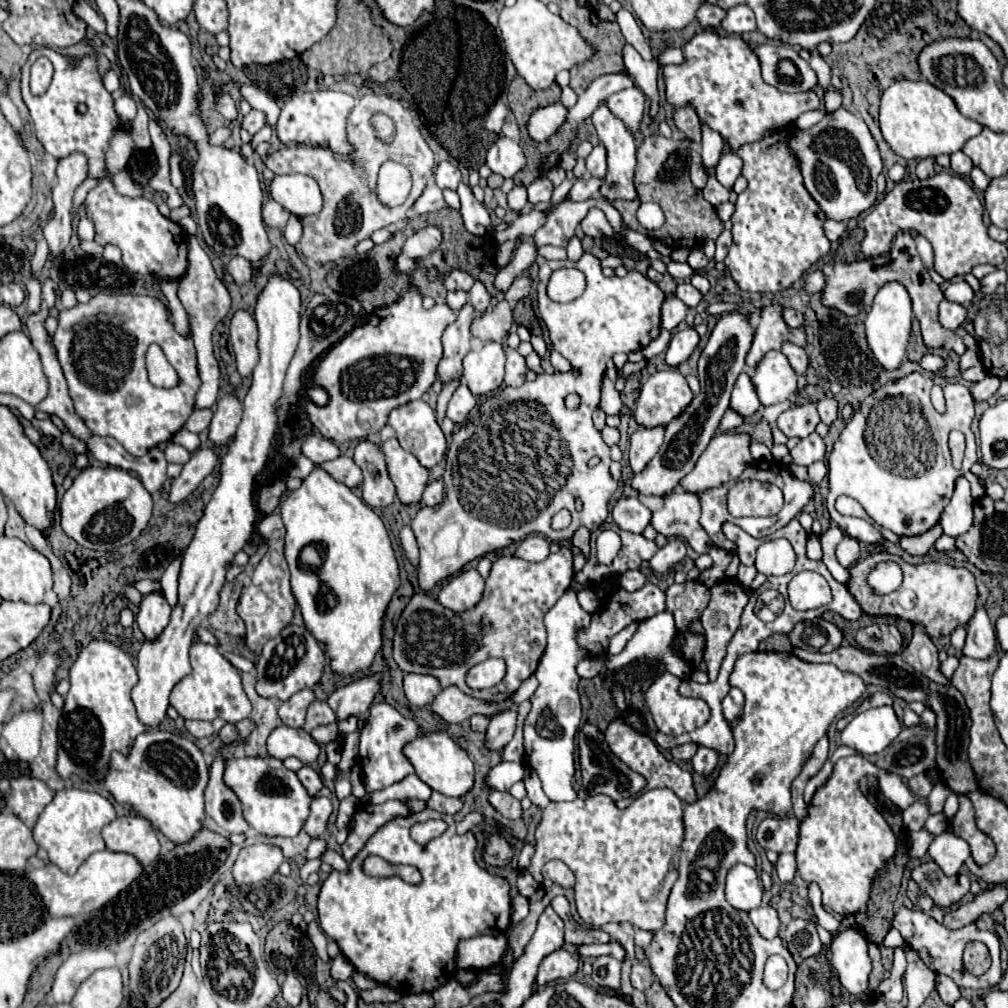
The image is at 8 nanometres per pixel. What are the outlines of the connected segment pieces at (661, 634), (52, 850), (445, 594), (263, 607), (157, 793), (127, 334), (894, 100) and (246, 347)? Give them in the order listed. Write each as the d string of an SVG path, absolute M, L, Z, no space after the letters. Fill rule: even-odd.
M659 612L659 616L651 616L639 622L635 636L627 642L623 652L617 656L605 656L605 666L609 670L617 670L633 660L649 658L649 660L663 662L671 674L685 678L691 674L691 668L683 658L671 652L671 640L675 632L677 630L675 630L673 616L669 612Z
M63 788L41 812L37 824L33 826L33 838L37 846L47 850L49 862L59 866L67 874L75 874L77 868L87 860L87 856L105 850L101 830L115 818L115 808L107 798L81 788Z
M469 568L451 576L441 586L437 600L445 608L451 608L455 612L465 612L481 600L483 588L485 588L485 580L481 578L481 574L475 568Z
M269 514L259 522L259 532L267 538L269 550L257 564L251 584L243 588L237 612L241 620L245 622L247 634L245 634L245 644L253 654L259 654L263 644L271 638L275 638L291 620L293 620L293 610L295 610L295 598L289 586L289 568L283 556L283 538L285 538L285 526L279 514Z
M151 730L137 736L129 754L111 754L103 786L119 804L127 804L135 814L147 818L171 842L183 844L201 830L205 818L203 790L207 778L209 768L201 750L191 740L173 732Z
M93 296L87 304L77 304L73 308L61 310L57 318L59 326L55 332L55 348L57 358L61 362L63 374L69 384L69 394L75 402L77 416L99 436L115 438L129 454L143 456L153 446L171 440L187 422L193 412L195 394L199 390L199 372L197 372L197 356L191 338L183 338L175 332L169 322L167 308L157 298L141 298L141 296ZM151 344L159 344L169 360L169 364L177 370L181 384L177 388L155 388L147 378L145 368L145 352Z
M897 80L881 96L879 106L879 126L889 148L905 160L921 160L927 156L953 154L963 148L963 144L977 136L983 126L975 120L959 114L955 102L939 88L927 80Z
M237 310L231 318L231 340L237 356L237 372L241 378L247 378L259 360L257 324L249 312Z

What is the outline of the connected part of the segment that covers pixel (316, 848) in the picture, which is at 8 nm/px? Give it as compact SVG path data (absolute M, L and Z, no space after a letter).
M315 838L315 840L309 844L309 848L307 848L305 860L313 860L313 858L319 858L323 852L325 852L325 840L321 840L321 838Z

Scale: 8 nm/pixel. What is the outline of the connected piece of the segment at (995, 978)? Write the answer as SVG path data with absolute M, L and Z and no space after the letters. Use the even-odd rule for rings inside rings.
M901 906L899 910L895 910L895 916L893 916L893 926L901 932L903 940L907 946L911 946L913 950L919 952L921 960L937 974L945 974L949 978L955 980L957 986L963 986L963 988L989 988L989 986L995 986L999 984L999 980L1002 978L1003 970L1001 968L1001 945L998 936L995 936L993 932L989 930L979 930L975 924L969 924L961 930L947 930L943 924L939 924L937 920L933 920L931 916L927 916L925 912L921 910L913 910L913 908L907 908L907 906ZM973 940L981 940L987 948L989 948L991 956L991 968L981 974L981 976L973 976L973 974L967 974L963 972L963 948L967 942L973 942Z

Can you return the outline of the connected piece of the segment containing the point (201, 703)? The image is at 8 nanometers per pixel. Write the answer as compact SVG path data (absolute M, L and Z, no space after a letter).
M195 642L189 650L193 672L191 676L183 678L175 684L171 692L171 706L185 718L185 720L215 720L223 718L229 724L235 724L249 716L251 702L241 686L239 670L219 654L217 646Z

